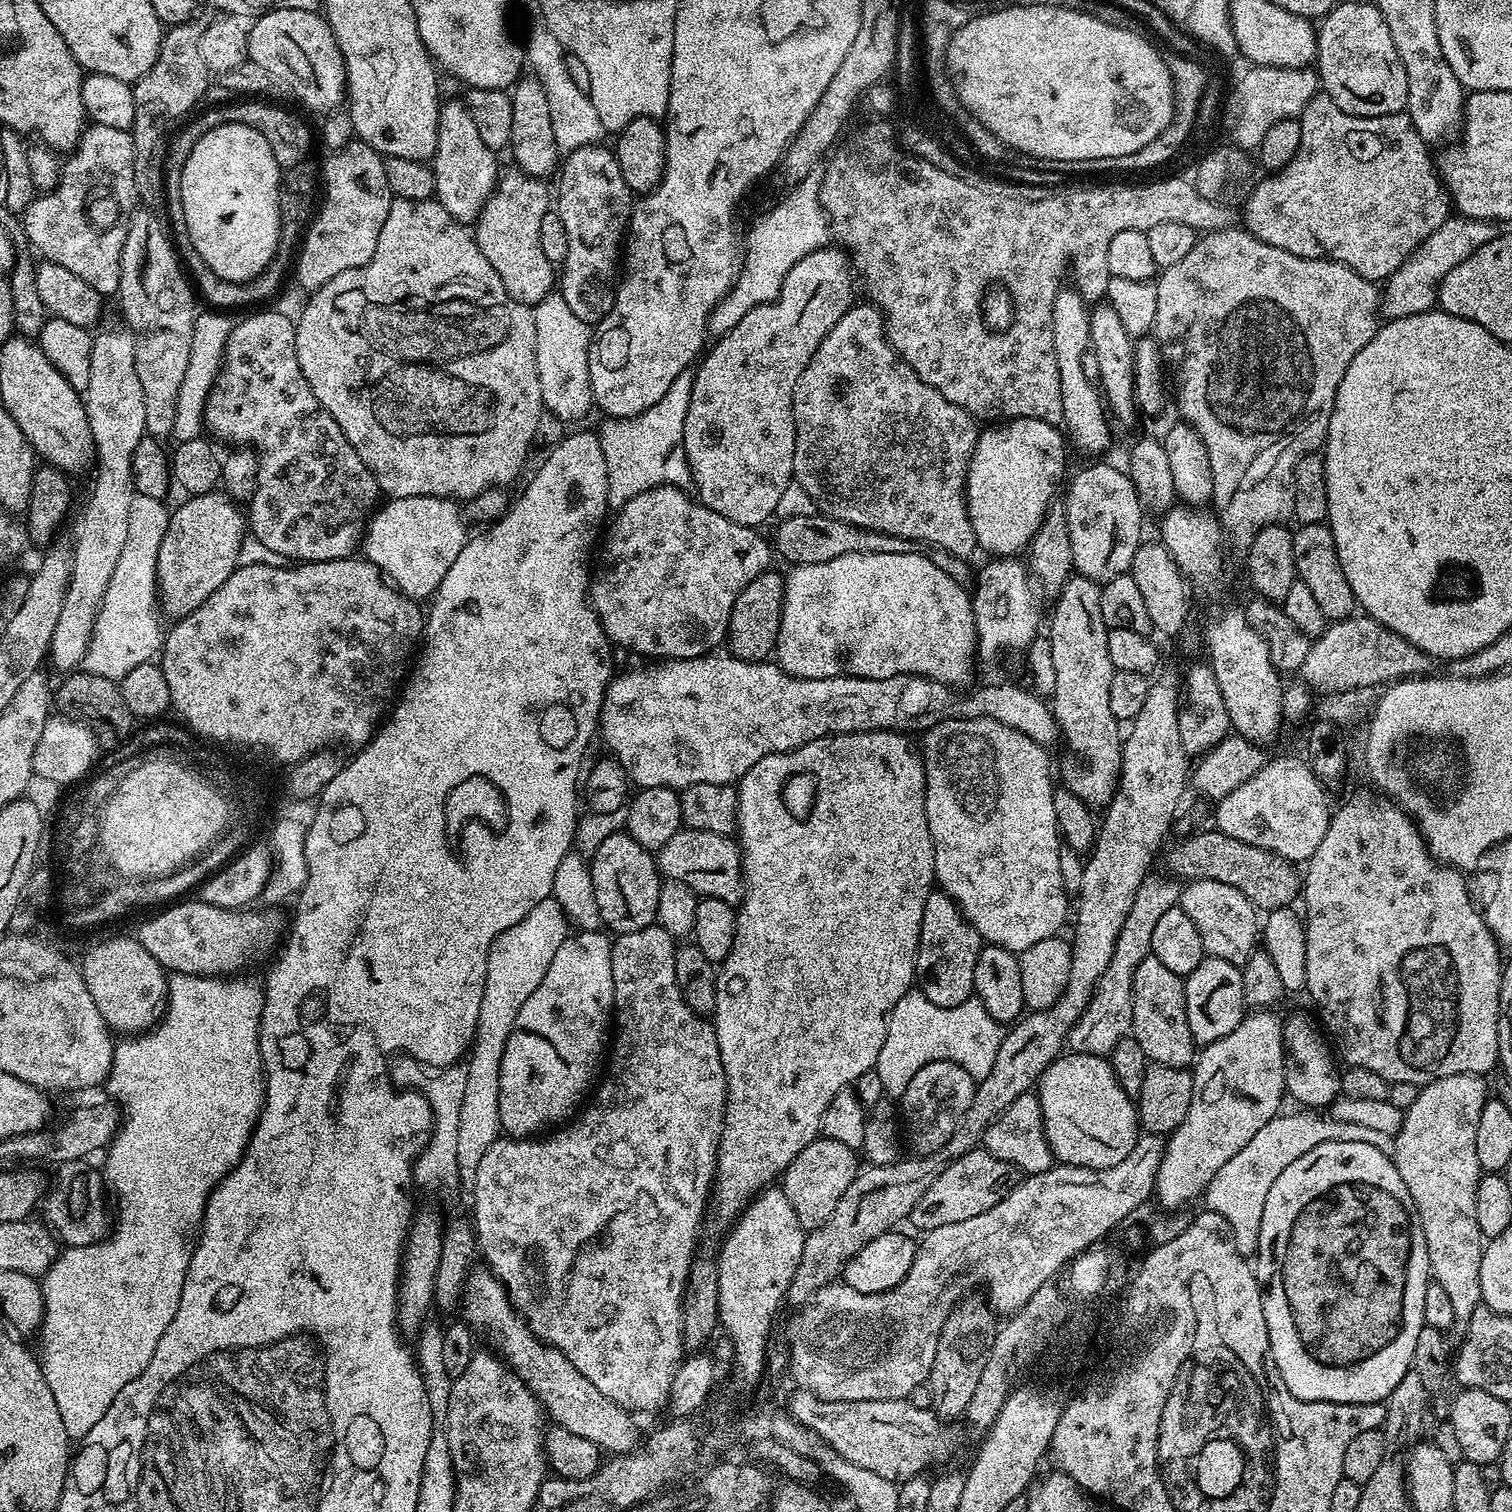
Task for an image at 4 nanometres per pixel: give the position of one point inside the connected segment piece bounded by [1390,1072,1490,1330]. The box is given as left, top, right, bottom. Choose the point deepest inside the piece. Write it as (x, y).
(1434, 1153)

